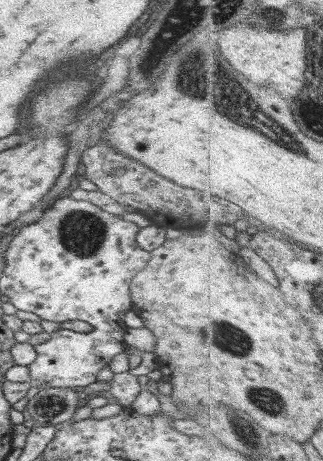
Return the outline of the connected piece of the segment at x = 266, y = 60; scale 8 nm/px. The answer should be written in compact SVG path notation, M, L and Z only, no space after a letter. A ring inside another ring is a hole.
M239 24L219 32L219 48L225 58L247 80L257 86L269 86L283 96L297 96L305 86L307 70L307 30L301 27L285 30L261 30L251 24Z

